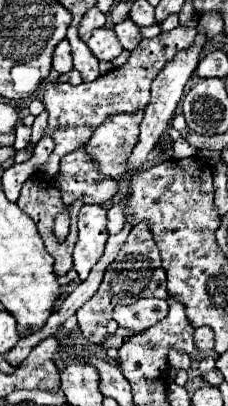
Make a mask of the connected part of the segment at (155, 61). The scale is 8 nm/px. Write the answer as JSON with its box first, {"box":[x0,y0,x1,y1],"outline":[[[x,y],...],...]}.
{"box":[44,26,196,130],"outline":[[[178,26],[170,32],[162,32],[152,40],[140,42],[140,46],[130,54],[128,62],[122,68],[114,68],[112,72],[98,76],[94,82],[82,82],[80,86],[72,84],[54,84],[44,92],[44,108],[48,112],[48,126],[54,130],[68,128],[68,126],[90,126],[96,128],[116,112],[136,112],[148,106],[152,78],[164,68],[166,62],[174,58],[176,52],[190,48],[196,38],[196,28]]]}

